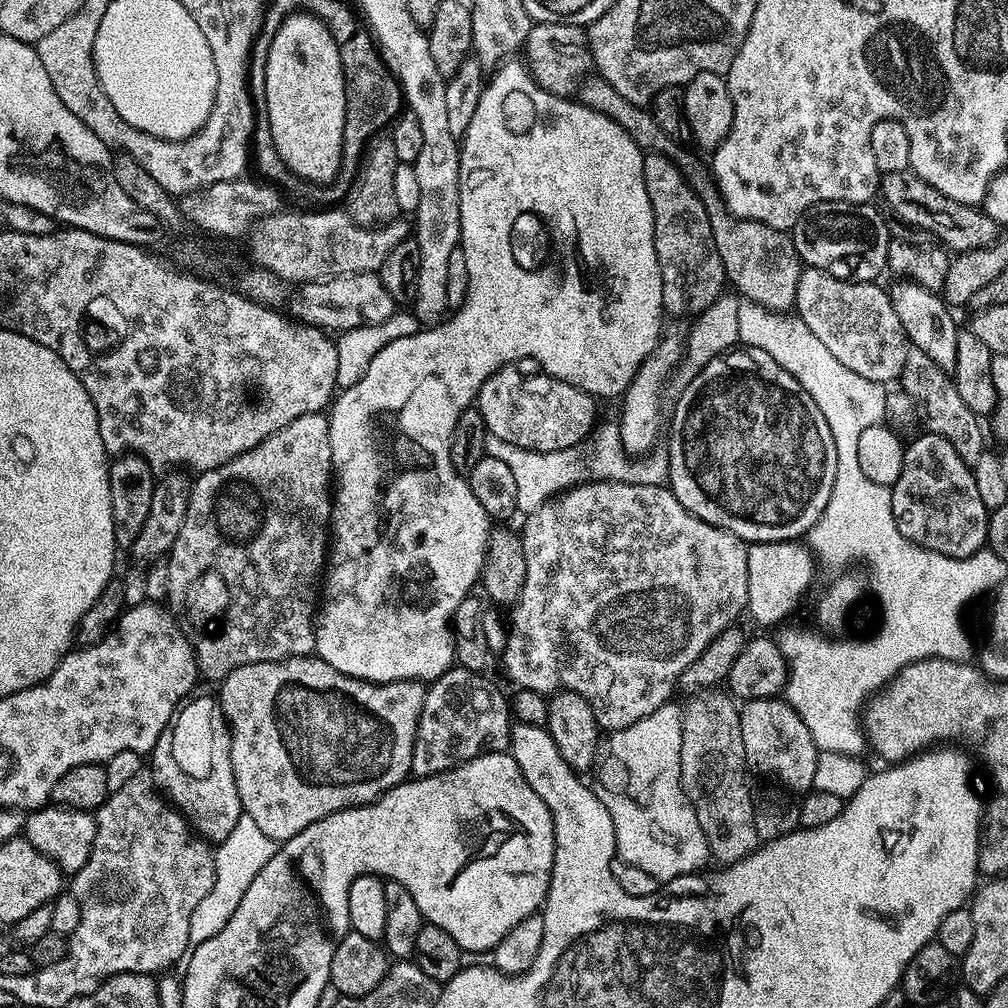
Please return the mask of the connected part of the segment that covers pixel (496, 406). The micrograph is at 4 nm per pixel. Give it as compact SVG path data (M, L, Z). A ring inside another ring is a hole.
M519 367L498 368L482 382L474 404L488 427L489 436L535 452L566 450L583 445L597 425L597 401L582 390L547 374L523 376Z

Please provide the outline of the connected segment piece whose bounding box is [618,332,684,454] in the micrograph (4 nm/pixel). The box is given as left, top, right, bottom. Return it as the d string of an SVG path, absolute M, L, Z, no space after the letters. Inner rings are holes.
M672 332L661 335L655 350L640 364L640 369L625 390L620 408L618 423L622 446L629 454L646 454L657 444L656 438L660 434L660 395L664 392L664 380L668 368L673 368L681 361L684 353L684 341L681 333Z

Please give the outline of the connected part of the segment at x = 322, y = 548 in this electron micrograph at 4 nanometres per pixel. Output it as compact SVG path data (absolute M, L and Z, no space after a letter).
M311 412L310 414L302 414L302 418L294 418L294 422L290 422L282 430L278 430L274 434L270 434L270 438L266 438L258 446L254 446L248 452L238 454L238 458L234 458L230 462L226 462L222 466L218 466L214 470L206 470L199 473L191 481L190 491L188 494L188 505L186 506L186 519L182 522L182 530L178 530L178 538L174 542L172 551L167 556L169 570L169 594L166 604L173 613L181 614L184 612L183 619L186 621L187 631L190 633L192 647L196 650L197 667L201 673L204 672L210 679L215 682L223 681L225 676L229 676L234 670L238 670L240 666L247 664L257 664L258 662L266 662L267 660L288 660L291 656L311 656L316 651L316 625L314 617L318 612L318 589L322 584L322 573L326 568L326 553L330 548L330 521L332 519L332 501L333 493L330 489L334 484L334 473L332 471L332 451L330 450L330 430L328 429L328 416L324 412Z

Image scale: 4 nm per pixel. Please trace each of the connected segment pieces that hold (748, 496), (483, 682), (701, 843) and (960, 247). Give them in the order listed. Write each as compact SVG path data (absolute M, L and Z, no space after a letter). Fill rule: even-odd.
M737 346L727 352L723 352L720 356L714 356L711 360L705 360L703 368L689 384L683 385L679 389L680 397L676 400L676 409L672 412L672 433L668 436L668 445L666 451L668 454L668 479L667 487L671 488L674 498L678 498L678 502L682 502L682 506L690 514L694 514L698 518L702 518L702 522L710 522L714 526L726 529L727 532L734 533L745 542L774 542L775 540L796 540L803 537L814 526L814 522L818 522L818 518L822 514L822 510L826 510L826 502L830 502L830 494L834 490L834 474L838 474L838 450L834 450L834 434L830 434L830 426L826 426L826 418L822 418L822 410L818 410L818 402L814 402L814 398L810 398L810 394L806 394L806 390L802 390L802 386L798 382L798 378L794 378L794 374L790 374L786 370L782 370L782 366L778 366L778 362L774 362L774 358L770 358L770 354L766 354L766 350L758 350L747 346Z
M453 666L427 685L418 718L418 730L414 738L411 771L413 777L433 776L439 772L445 772L470 758L481 756L487 752L509 751L508 743L514 723L514 717L510 711L510 700L507 695L503 696L487 680L488 678L487 675L471 672L468 668Z
M669 702L630 726L609 731L596 753L594 787L602 806L610 810L615 855L657 882L699 872L710 860L698 814L674 787L674 754L680 752L684 727L681 705Z
M911 170L883 173L878 180L878 192L882 200L884 196L883 203L887 207L898 210L898 214L906 222L922 226L922 230L930 230L930 234L945 249L953 253L959 254L978 250L982 246L990 246L1002 234L1001 225L996 224L994 218L990 218L984 212L983 207L954 202L954 198L946 198L942 190L934 190L930 182L918 178L918 174Z

